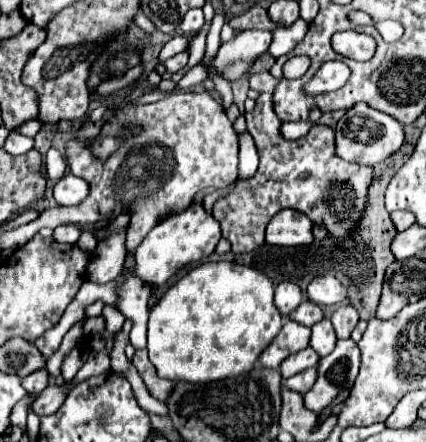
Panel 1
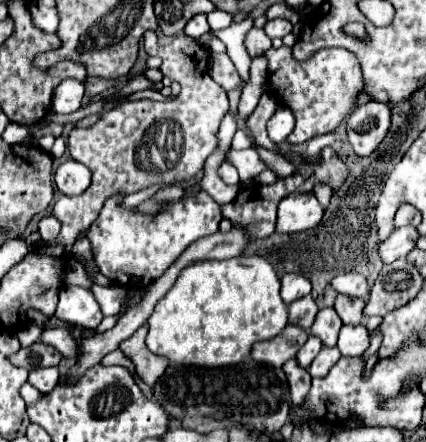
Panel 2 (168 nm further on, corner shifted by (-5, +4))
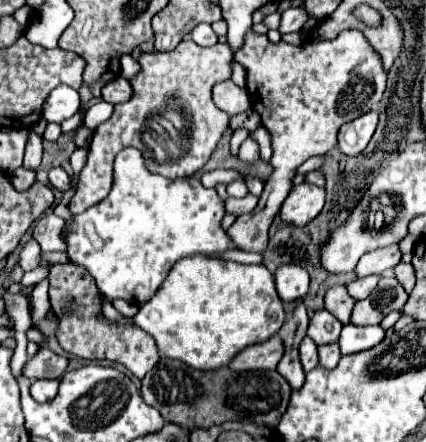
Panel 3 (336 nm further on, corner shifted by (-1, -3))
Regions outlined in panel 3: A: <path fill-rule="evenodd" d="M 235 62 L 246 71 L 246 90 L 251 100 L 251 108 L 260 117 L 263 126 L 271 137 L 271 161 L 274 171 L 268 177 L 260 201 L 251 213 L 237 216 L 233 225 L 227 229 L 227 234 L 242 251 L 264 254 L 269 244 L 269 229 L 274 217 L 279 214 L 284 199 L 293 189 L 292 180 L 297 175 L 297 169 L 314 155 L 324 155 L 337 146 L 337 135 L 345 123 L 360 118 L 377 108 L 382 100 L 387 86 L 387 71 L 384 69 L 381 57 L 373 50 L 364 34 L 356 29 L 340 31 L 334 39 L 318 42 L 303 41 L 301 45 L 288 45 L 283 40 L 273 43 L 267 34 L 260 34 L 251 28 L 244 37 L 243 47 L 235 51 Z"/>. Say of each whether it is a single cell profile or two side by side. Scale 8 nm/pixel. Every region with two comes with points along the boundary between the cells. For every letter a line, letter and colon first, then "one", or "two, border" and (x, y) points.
A: one

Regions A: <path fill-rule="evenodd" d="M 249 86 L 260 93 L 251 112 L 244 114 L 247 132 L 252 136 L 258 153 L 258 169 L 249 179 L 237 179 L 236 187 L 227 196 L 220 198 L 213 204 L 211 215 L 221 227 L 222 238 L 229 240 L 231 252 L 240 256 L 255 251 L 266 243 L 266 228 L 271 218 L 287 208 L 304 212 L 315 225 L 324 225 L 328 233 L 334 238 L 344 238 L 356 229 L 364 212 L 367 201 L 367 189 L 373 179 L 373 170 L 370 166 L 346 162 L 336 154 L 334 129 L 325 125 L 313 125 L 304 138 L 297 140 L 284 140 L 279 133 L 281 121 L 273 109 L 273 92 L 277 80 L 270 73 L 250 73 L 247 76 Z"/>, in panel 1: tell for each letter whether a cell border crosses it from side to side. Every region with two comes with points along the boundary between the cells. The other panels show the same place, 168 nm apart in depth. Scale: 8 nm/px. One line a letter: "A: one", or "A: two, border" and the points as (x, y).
A: one

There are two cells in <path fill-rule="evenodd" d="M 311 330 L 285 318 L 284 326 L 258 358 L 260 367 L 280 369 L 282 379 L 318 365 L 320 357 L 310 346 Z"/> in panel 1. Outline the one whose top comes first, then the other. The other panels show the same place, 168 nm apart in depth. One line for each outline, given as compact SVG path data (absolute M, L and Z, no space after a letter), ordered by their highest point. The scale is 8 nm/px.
M285 318L284 326L271 344L261 352L258 358L260 367L280 369L285 358L290 354L302 352L310 345L311 330L299 322Z
M310 345L302 352L290 354L280 366L282 379L291 378L291 376L295 376L299 372L304 372L307 368L318 365L319 360L320 357Z

